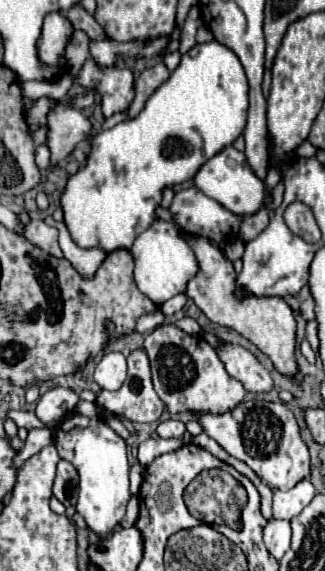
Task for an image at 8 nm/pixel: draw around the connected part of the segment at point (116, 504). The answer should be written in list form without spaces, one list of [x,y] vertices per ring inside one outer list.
[[[67,416],[55,430],[55,446],[59,456],[75,466],[79,472],[79,500],[77,512],[85,518],[89,528],[99,536],[107,536],[125,516],[129,492],[129,462],[125,440],[101,416]]]

